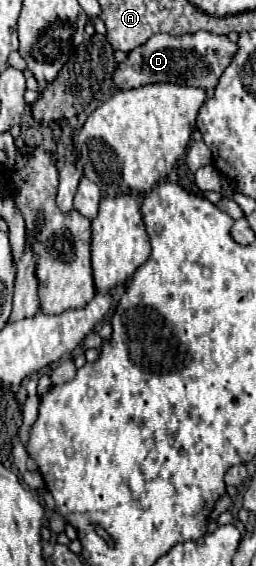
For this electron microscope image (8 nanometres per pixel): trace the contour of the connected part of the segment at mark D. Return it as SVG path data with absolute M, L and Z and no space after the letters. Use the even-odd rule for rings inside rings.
M196 31L172 37L168 33L152 35L144 45L132 49L112 75L116 89L136 89L150 83L174 83L200 89L214 89L222 71L236 55L236 45L226 35Z

